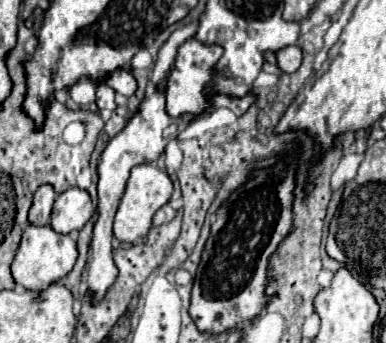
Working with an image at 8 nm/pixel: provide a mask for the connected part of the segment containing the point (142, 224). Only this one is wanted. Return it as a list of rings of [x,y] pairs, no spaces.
[[[142,164],[136,166],[130,174],[130,180],[126,184],[126,192],[122,196],[122,202],[118,206],[116,218],[114,218],[114,236],[120,242],[138,242],[142,240],[148,230],[152,228],[152,218],[158,208],[162,208],[172,196],[172,180],[166,172],[158,170],[154,164]]]

